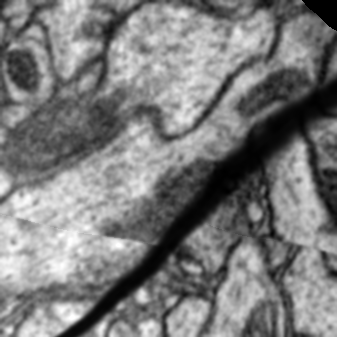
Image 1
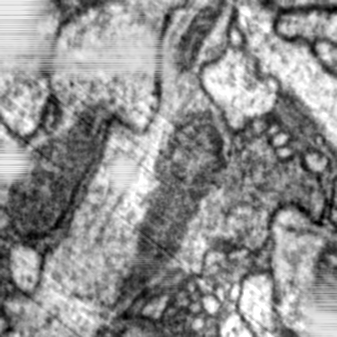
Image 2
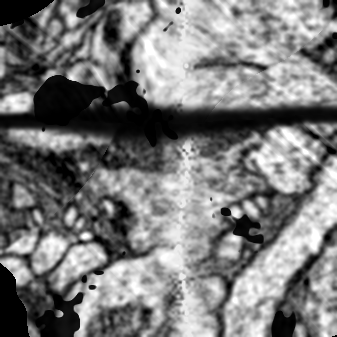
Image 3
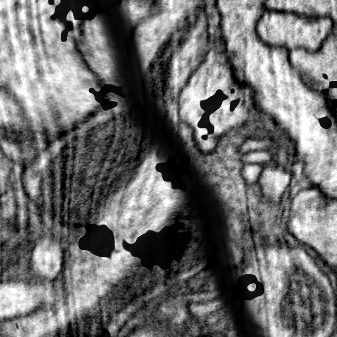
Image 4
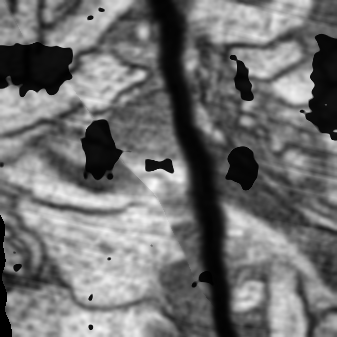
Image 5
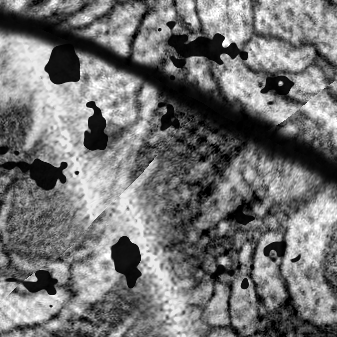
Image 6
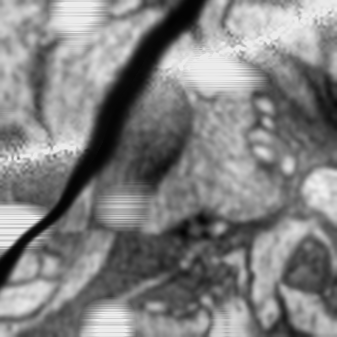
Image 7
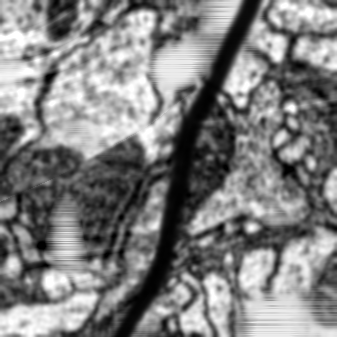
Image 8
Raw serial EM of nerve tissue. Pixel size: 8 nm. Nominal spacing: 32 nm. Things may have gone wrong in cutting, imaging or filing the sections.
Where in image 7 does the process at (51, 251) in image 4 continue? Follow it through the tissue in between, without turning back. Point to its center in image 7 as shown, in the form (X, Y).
(22, 267)

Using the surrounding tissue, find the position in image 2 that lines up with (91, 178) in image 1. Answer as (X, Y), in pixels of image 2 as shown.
(101, 202)

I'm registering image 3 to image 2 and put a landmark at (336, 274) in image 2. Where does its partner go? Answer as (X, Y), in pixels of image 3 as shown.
(125, 328)

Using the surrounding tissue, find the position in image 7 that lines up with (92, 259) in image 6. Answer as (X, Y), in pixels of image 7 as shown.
(74, 256)

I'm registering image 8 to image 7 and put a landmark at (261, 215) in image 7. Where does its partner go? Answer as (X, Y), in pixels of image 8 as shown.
(291, 219)

